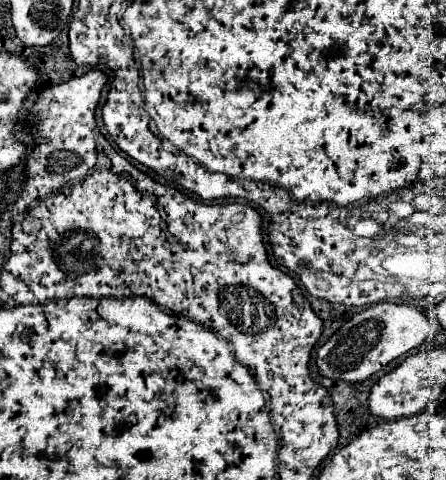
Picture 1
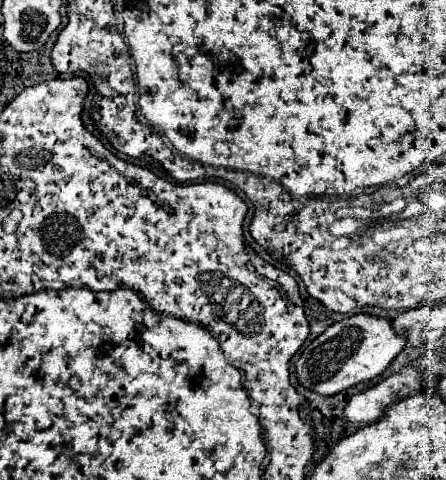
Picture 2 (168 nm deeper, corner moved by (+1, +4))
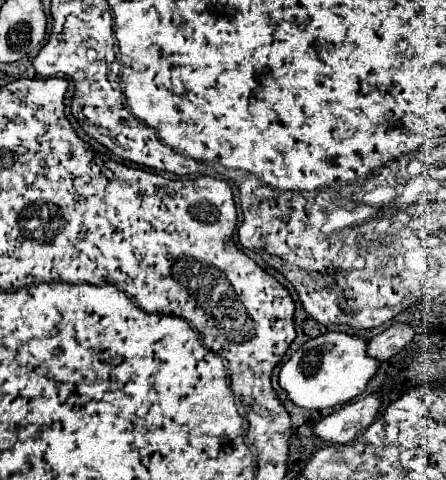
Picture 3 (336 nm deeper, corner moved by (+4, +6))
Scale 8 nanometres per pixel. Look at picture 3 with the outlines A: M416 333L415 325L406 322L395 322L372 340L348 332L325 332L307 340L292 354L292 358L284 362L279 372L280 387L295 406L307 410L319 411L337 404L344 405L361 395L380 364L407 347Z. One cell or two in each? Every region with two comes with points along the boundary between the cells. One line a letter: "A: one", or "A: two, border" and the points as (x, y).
A: two, border (369, 340), (366, 348), (367, 353), (380, 363)

